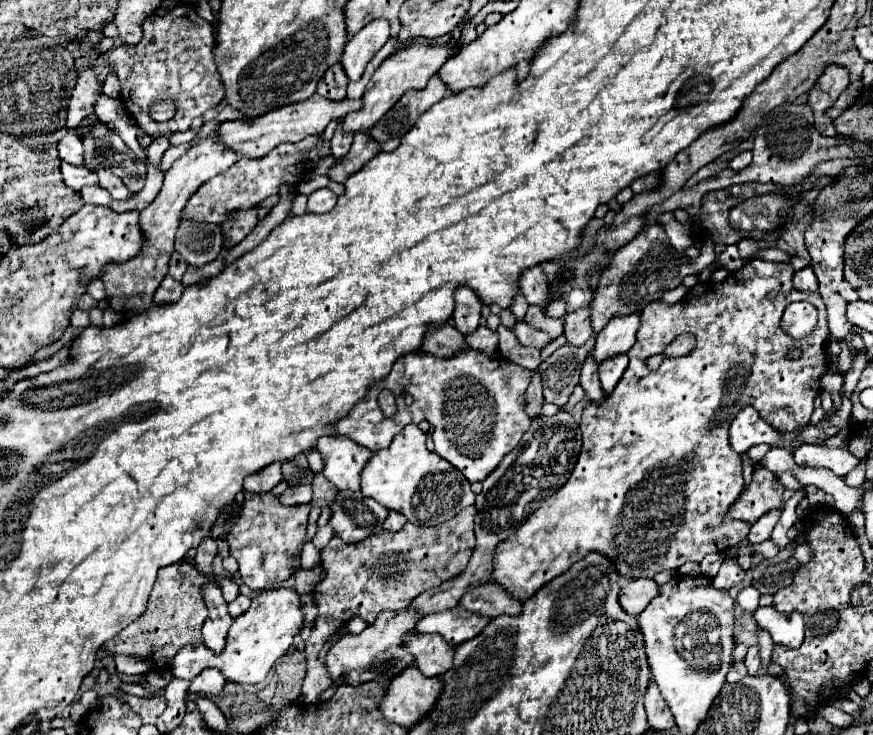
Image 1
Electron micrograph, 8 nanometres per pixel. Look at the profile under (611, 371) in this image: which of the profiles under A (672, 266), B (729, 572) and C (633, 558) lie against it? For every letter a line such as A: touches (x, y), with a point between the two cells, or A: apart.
A: apart
B: apart
C: touches (622, 375)

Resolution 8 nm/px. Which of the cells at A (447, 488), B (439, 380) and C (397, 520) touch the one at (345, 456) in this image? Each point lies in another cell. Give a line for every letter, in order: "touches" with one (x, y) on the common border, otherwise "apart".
A: touches (362, 470)
B: touches (356, 442)
C: apart

